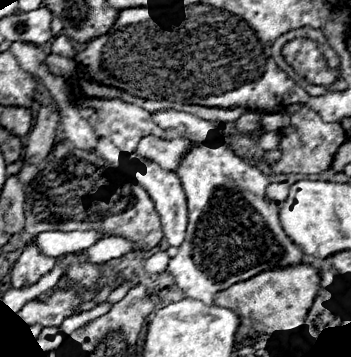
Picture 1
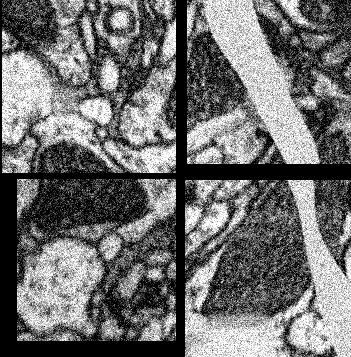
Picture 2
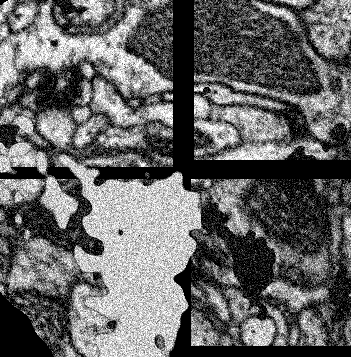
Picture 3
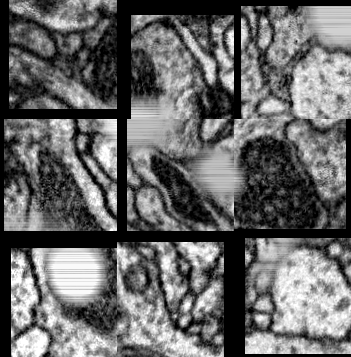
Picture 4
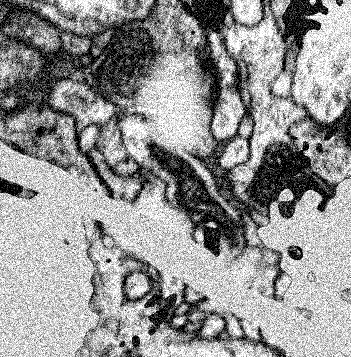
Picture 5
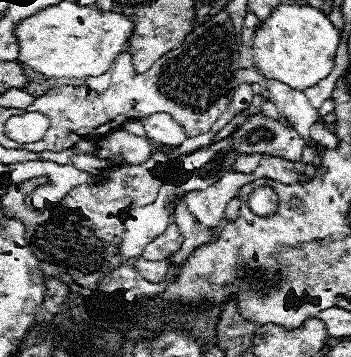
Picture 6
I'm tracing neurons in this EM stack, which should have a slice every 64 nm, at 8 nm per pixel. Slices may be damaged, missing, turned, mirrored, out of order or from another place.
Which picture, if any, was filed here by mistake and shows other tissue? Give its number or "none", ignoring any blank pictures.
none

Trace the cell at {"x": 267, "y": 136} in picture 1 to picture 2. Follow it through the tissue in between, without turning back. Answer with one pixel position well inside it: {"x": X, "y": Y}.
{"x": 155, "y": 275}

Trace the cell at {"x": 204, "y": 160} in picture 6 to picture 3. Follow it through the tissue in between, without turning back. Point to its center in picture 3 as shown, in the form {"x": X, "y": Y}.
{"x": 161, "y": 145}

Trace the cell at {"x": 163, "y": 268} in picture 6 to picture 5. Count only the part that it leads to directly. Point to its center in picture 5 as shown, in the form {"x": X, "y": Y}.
{"x": 88, "y": 138}

